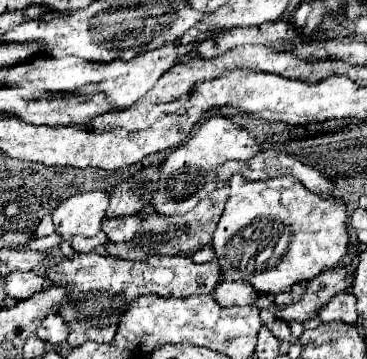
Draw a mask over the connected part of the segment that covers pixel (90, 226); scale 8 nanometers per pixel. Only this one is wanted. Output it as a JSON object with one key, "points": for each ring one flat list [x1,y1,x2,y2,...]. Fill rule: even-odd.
{"points":[[91,190,63,200,53,210,55,232,63,236,61,252,65,258,73,254,69,244,71,236,77,236,77,234,95,236,99,232,107,206,109,206,109,194,103,190]]}

